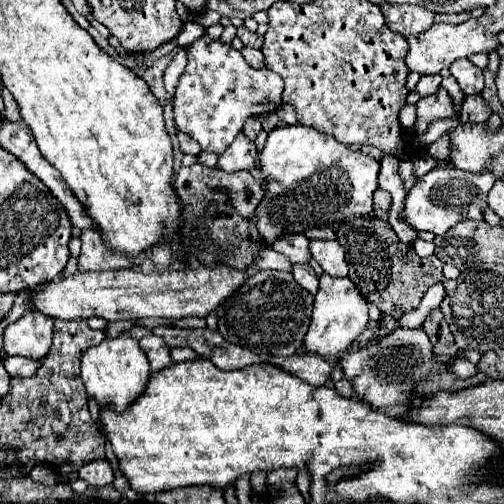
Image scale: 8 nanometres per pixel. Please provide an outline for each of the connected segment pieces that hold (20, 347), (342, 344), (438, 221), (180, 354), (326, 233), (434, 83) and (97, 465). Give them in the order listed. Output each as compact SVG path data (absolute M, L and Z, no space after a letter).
M30 311L4 329L4 351L40 359L52 345L52 319L40 311Z
M322 275L320 277L320 289L316 293L314 301L314 311L312 311L312 323L304 339L304 347L308 353L318 353L322 357L338 357L342 351L346 351L352 341L366 329L368 325L368 301L360 293L360 289L348 279L348 277L330 277Z
M432 169L420 177L412 193L406 195L404 217L416 231L432 231L434 235L444 235L460 219L482 221L484 209L488 207L486 195L492 188L494 179L496 177L490 171L470 173L462 169Z
M188 347L172 348L170 354L171 354L172 361L176 363L196 359L199 357L194 350Z
M314 227L312 229L308 229L305 232L306 237L310 240L322 239L322 240L333 240L336 239L335 231L332 227L322 227L317 228Z
M426 75L426 77L420 77L420 81L418 81L418 85L416 85L416 91L418 91L422 97L432 95L432 93L436 93L436 91L440 89L440 81L442 81L440 75Z
M94 459L94 461L80 467L78 477L84 479L92 487L104 487L104 485L112 483L114 473L112 473L112 467L106 459Z

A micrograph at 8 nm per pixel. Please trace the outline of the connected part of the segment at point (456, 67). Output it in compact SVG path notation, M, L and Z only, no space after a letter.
M458 59L452 63L450 73L454 75L466 95L477 94L484 89L484 73L468 59Z

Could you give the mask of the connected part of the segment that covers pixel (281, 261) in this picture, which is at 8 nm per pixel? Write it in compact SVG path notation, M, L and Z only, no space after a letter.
M270 247L258 251L258 255L254 257L254 263L256 263L261 270L290 271L290 269L292 269L292 263L290 263L288 259L284 259L284 255L276 253L276 251L270 249Z

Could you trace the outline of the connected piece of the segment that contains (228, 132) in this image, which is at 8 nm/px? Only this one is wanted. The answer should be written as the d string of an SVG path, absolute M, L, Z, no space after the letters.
M204 35L186 47L186 57L188 65L180 75L172 99L174 123L178 131L196 139L202 151L220 155L242 131L248 117L266 115L280 107L284 87L280 75L268 69L252 69L232 45L212 41Z

